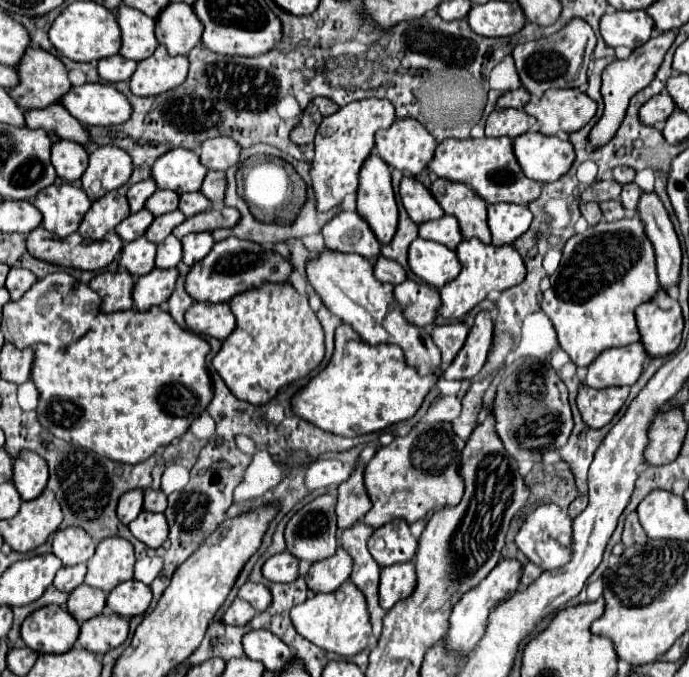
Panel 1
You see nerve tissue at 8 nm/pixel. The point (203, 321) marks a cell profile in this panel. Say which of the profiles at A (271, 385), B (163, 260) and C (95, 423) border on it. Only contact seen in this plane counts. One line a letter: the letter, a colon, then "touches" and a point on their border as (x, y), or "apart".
A: touches (235, 321)
B: apart
C: touches (194, 332)

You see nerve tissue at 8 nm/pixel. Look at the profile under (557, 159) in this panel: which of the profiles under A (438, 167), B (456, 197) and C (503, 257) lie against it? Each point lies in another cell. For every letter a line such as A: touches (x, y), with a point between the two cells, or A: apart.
A: touches (521, 166)
B: apart
C: apart

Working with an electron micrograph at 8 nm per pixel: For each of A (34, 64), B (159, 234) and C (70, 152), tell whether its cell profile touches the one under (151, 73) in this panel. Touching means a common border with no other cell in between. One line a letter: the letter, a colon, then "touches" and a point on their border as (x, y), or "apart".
A: apart
B: apart
C: apart

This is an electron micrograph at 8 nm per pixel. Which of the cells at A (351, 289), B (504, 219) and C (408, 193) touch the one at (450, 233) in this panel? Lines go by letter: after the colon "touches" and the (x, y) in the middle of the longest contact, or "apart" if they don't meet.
A: apart
B: apart
C: touches (431, 220)

